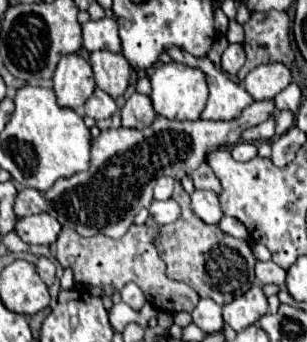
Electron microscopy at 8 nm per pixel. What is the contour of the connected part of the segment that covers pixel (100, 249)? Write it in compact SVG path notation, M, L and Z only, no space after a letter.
M134 225L122 239L110 239L106 235L80 237L76 231L64 227L54 245L50 245L52 255L60 261L62 267L72 267L74 281L80 285L96 285L108 297L114 291L120 291L128 281L134 281L146 295L146 301L158 311L166 313L192 313L198 303L198 293L186 283L166 277L166 265L158 257L154 239L160 235L158 225Z

